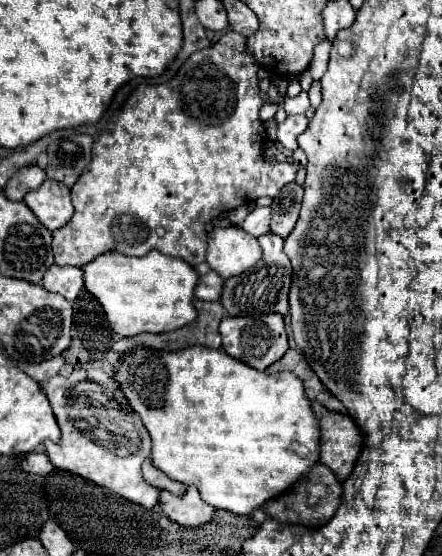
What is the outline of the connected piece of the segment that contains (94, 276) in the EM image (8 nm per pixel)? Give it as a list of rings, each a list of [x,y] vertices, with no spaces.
[[[158,251],[146,257],[126,257],[122,253],[104,253],[82,267],[86,289],[102,303],[110,329],[122,337],[140,333],[176,331],[198,315],[194,309],[194,291],[198,273],[186,261],[166,257]]]

